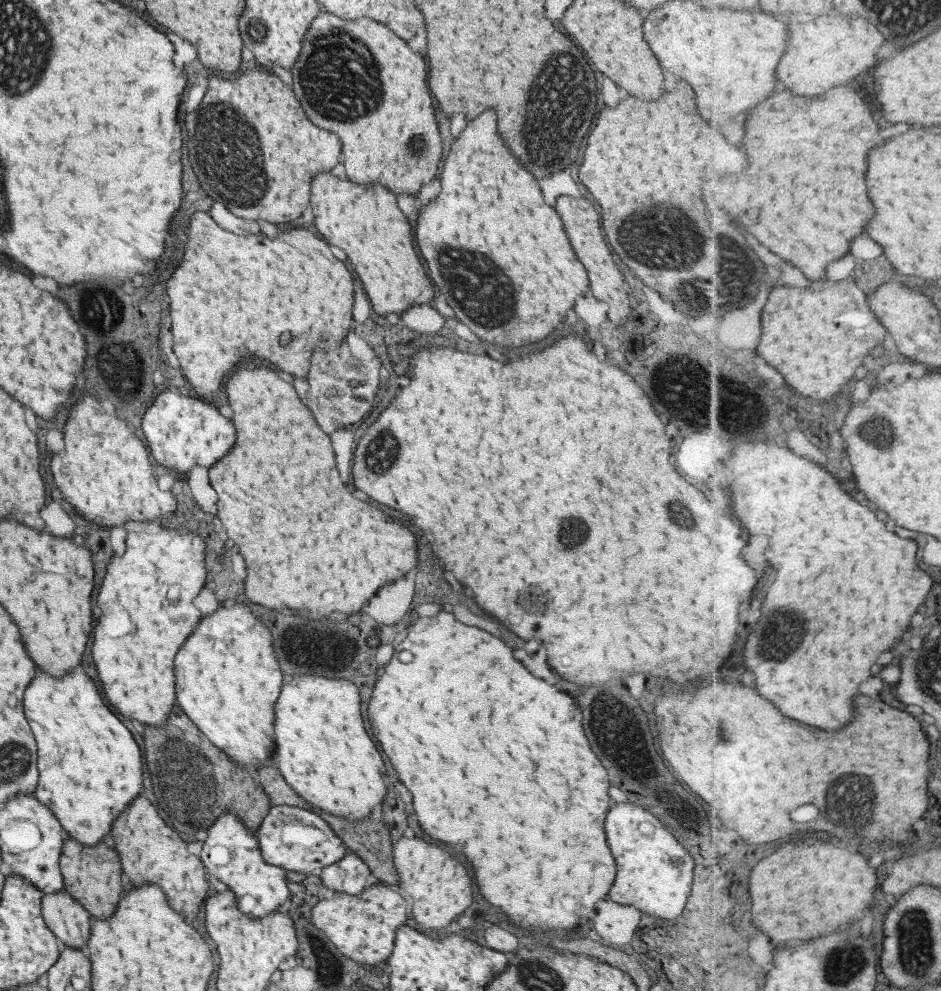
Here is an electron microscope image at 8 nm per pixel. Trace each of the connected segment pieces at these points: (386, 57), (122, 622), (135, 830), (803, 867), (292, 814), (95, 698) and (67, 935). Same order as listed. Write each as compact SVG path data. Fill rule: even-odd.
M324 12L312 22L292 76L310 122L340 138L352 182L378 182L394 194L418 194L422 184L432 182L442 158L442 138L428 94L426 62L402 38L370 18L348 22Z
M147 522L128 526L126 552L120 558L114 556L108 566L100 598L96 598L102 616L94 626L94 644L90 652L106 700L110 700L110 704L126 718L138 720L142 725L160 725L169 719L176 703L175 674L172 672L174 656L203 617L200 609L194 606L194 598L206 583L206 543L197 532L170 528L165 523L161 524L158 534L148 534L142 529L148 525Z
M146 798L134 800L134 804L116 820L109 842L121 860L122 872L128 876L132 888L155 884L168 898L170 908L186 918L194 918L200 904L208 896L210 885L207 871L199 855L195 855L179 835L177 829L168 827L156 808Z
M814 838L796 844L796 848L788 844L754 866L750 886L754 898L754 925L766 932L777 947L800 946L800 940L820 938L862 920L866 910L874 906L878 886L878 872L860 852L850 852L848 848ZM812 930L816 934L812 934Z
M273 805L259 826L256 837L266 864L306 875L319 873L325 866L338 862L348 852L342 839L318 812L294 805Z
M78 668L60 680L38 672L24 692L24 712L38 742L40 782L36 798L52 810L68 836L94 847L110 830L114 820L142 792L142 754L128 728L104 706L96 684Z
M67 890L44 893L41 913L62 947L86 949L92 916Z

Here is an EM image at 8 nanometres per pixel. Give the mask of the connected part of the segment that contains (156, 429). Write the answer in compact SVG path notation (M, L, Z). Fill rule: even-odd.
M185 391L162 392L144 414L141 426L154 460L168 470L187 475L197 464L210 469L222 460L236 438L234 424L218 412L216 400L212 404L212 399L192 398Z

